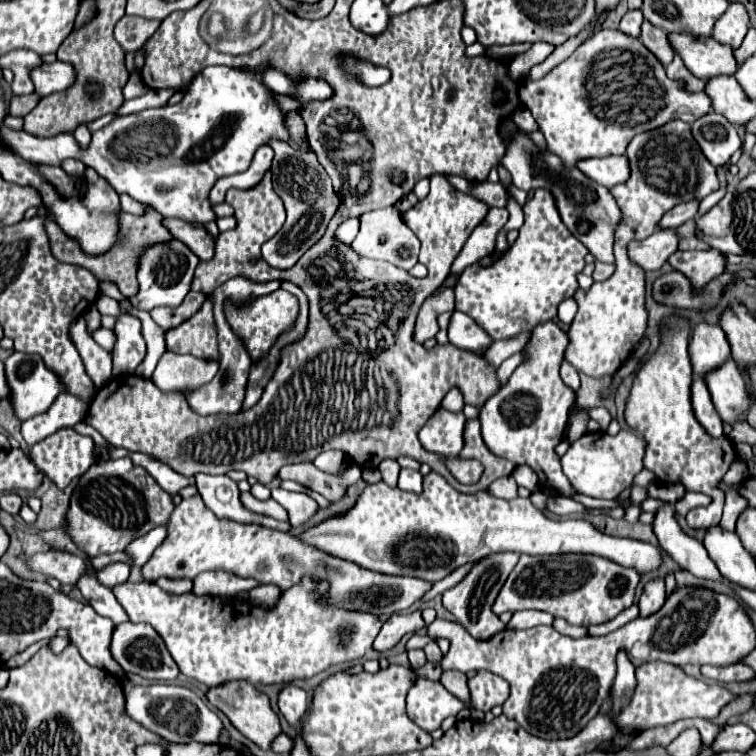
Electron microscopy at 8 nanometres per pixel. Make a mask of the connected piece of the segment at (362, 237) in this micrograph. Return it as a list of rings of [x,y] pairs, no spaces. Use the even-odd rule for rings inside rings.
[[[395,207],[369,211],[369,213],[361,215],[359,221],[361,221],[359,235],[351,243],[355,253],[359,253],[361,257],[369,257],[369,259],[385,259],[406,271],[416,265],[420,252],[420,241],[415,233],[401,221],[401,213]]]

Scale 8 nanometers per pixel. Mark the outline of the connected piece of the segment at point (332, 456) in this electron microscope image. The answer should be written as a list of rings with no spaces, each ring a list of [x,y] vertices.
[[[338,450],[325,451],[325,453],[321,453],[319,457],[313,461],[313,465],[315,465],[317,469],[327,471],[327,473],[337,473],[337,471],[340,471],[346,464],[346,455]]]

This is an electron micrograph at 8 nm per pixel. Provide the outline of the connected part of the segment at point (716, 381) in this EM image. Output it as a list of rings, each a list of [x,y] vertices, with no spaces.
[[[733,357],[717,369],[705,373],[705,383],[719,417],[727,423],[741,421],[749,409],[749,395],[745,377],[737,369]]]

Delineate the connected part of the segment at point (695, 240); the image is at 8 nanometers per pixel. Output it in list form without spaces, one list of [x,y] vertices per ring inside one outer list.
[[[695,219],[683,223],[683,225],[677,227],[677,237],[679,237],[679,249],[689,250],[707,250],[710,248],[703,240],[699,239],[695,231]]]

